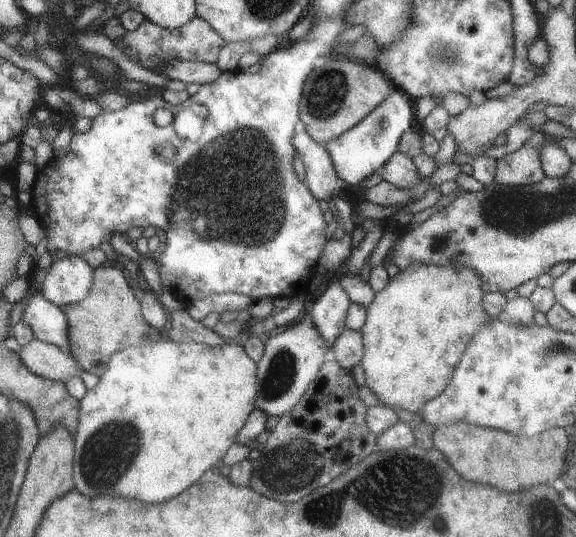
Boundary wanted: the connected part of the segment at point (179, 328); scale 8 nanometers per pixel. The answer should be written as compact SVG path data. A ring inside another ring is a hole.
M183 310L181 312L171 312L170 314L169 330L166 331L165 338L172 342L216 346L226 341L213 330L205 328L201 321L191 319Z

